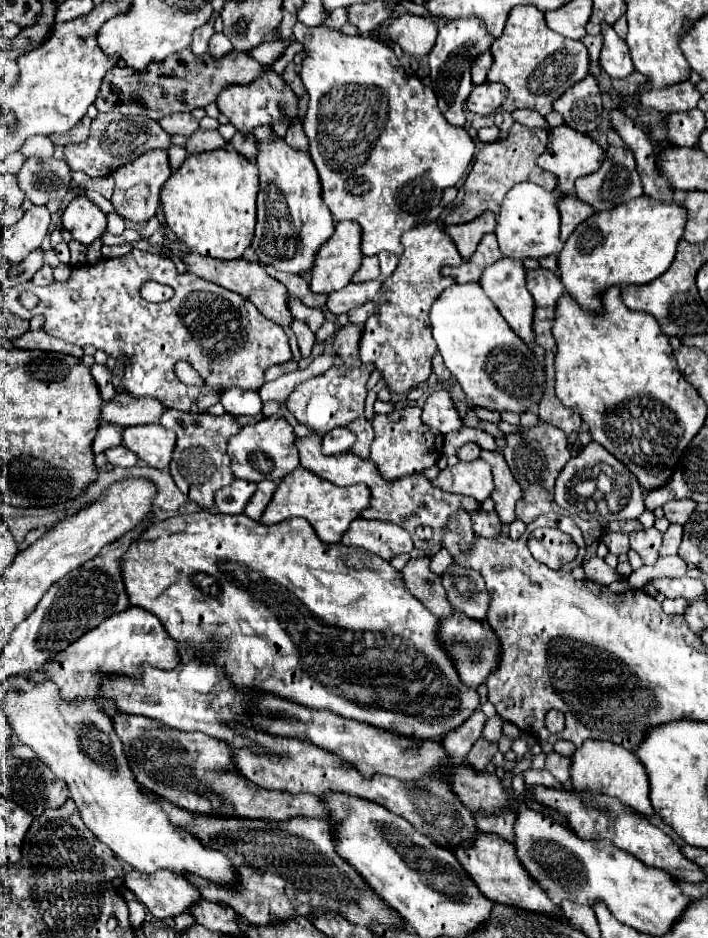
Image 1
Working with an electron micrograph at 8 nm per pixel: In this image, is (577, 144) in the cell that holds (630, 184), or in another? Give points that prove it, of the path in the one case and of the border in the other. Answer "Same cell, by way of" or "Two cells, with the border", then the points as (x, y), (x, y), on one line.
Two cells, with the border (573, 194), (576, 179), (594, 174), (600, 169), (604, 159), (606, 159), (605, 147)

